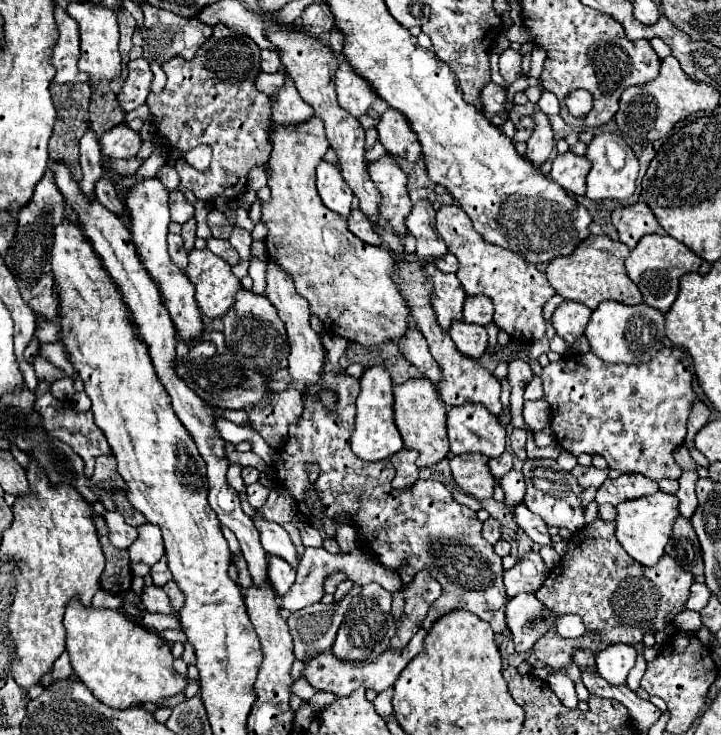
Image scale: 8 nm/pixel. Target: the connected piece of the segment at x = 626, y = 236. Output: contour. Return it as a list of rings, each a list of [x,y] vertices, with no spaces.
[[[635,203],[629,207],[615,209],[611,219],[615,229],[619,231],[619,241],[623,241],[629,249],[633,249],[643,235],[649,233],[665,235],[665,229],[659,225],[657,217],[645,203]]]

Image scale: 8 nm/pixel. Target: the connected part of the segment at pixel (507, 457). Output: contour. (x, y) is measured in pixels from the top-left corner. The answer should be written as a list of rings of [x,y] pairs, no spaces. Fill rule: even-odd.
[[[505,451],[497,459],[489,459],[489,469],[497,479],[501,479],[507,471],[511,471],[511,467],[513,467],[513,453],[511,451]]]

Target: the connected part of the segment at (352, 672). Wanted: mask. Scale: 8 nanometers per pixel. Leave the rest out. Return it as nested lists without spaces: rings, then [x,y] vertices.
[[[419,629],[413,639],[409,641],[409,645],[403,649],[403,651],[385,651],[381,653],[377,659],[373,661],[361,661],[361,663],[343,663],[339,661],[331,651],[325,651],[321,653],[319,657],[311,659],[305,663],[305,677],[309,679],[309,683],[321,691],[331,691],[335,693],[337,697],[347,697],[351,695],[355,689],[363,687],[363,689],[373,689],[375,693],[381,693],[381,691],[387,691],[393,687],[393,683],[397,681],[399,673],[407,667],[407,663],[419,655],[423,651],[423,641],[425,641],[425,635],[427,631],[425,629]]]

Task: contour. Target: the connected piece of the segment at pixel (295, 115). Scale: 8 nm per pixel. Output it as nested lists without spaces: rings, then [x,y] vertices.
[[[287,77],[287,85],[279,89],[271,97],[273,101],[273,115],[271,115],[271,125],[303,125],[313,117],[311,105],[307,105],[301,97],[299,91],[295,89],[293,81]]]

